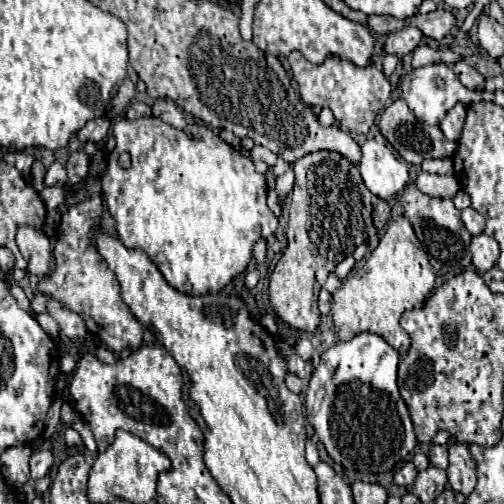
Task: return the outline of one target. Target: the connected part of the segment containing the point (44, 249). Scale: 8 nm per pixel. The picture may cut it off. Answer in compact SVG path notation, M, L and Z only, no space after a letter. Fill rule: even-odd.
M20 225L16 231L16 243L20 253L28 261L28 271L36 273L38 277L44 277L50 271L50 243L42 229Z

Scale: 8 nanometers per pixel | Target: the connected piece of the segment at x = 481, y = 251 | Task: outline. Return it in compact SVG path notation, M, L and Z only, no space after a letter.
M486 233L472 237L470 251L472 251L472 263L478 269L478 273L490 271L498 261L498 243Z

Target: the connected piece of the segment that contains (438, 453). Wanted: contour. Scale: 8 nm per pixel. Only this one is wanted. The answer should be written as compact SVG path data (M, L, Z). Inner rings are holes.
M432 445L428 457L430 457L430 463L434 467L440 467L440 469L448 467L448 449L446 449L446 445Z

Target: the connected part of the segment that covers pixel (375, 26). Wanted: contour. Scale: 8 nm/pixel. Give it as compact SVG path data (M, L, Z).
M372 15L370 21L368 21L368 27L370 27L374 33L378 33L378 35L386 35L386 33L392 31L392 23L394 23L392 19L384 19L384 17Z

